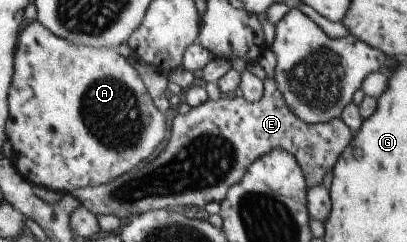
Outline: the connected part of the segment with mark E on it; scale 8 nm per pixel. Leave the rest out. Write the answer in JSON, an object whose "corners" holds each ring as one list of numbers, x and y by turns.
{"corners":[[273,78,263,79,262,86,262,96,257,102,249,103,243,101,240,95,232,95,228,98,219,98,215,102,207,99,205,103,191,108,187,114,177,113,171,122,169,130,171,134,165,148,151,162,147,162,141,168,134,167,112,182,76,189,69,194,77,198,77,201,93,215,111,212,121,223,133,215,158,209,175,209,183,206,199,209,212,202,220,204,227,190,243,177,247,166,273,147,289,152,296,159,307,188,320,185,322,175,332,171,338,156,349,145,353,134,340,119,311,125,298,120,285,107]]}

